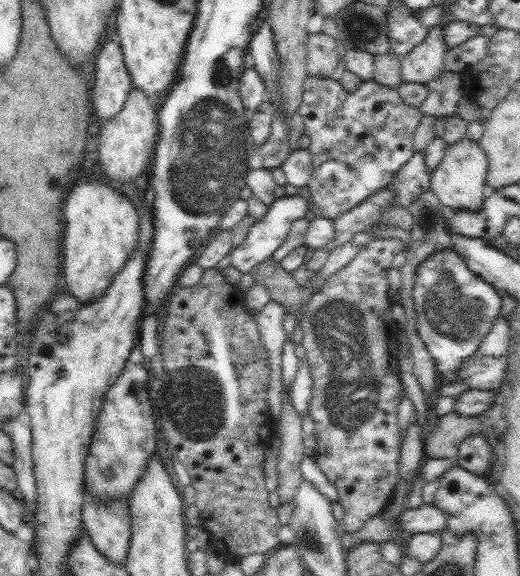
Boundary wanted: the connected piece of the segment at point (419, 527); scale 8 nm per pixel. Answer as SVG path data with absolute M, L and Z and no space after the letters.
M422 504L397 515L400 529L413 535L425 532L442 532L447 527L444 514L433 504Z

